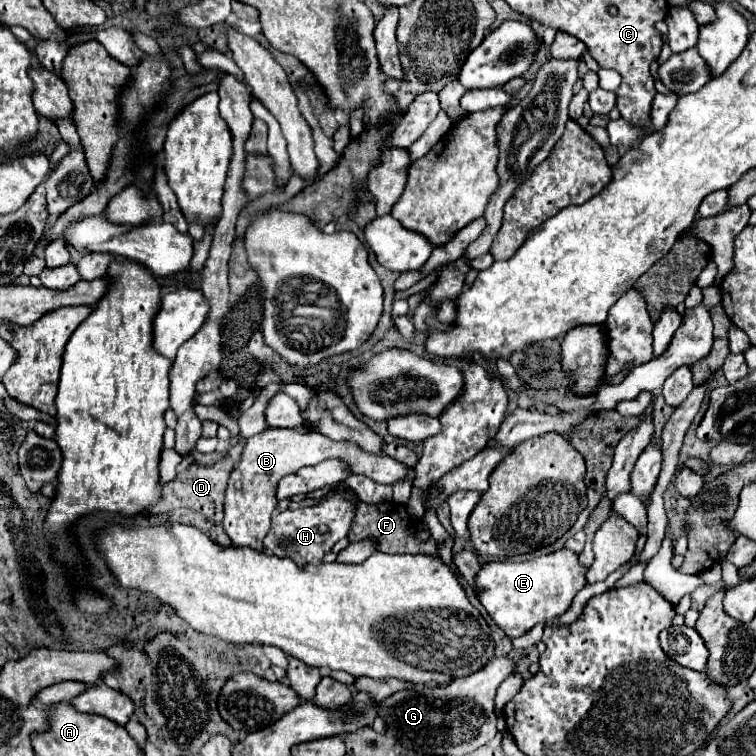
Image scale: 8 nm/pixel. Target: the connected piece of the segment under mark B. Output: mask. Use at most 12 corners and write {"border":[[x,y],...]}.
{"border":[[318,431],[246,439],[226,487],[224,531],[262,551],[278,481],[342,459],[392,485],[408,471]]}

